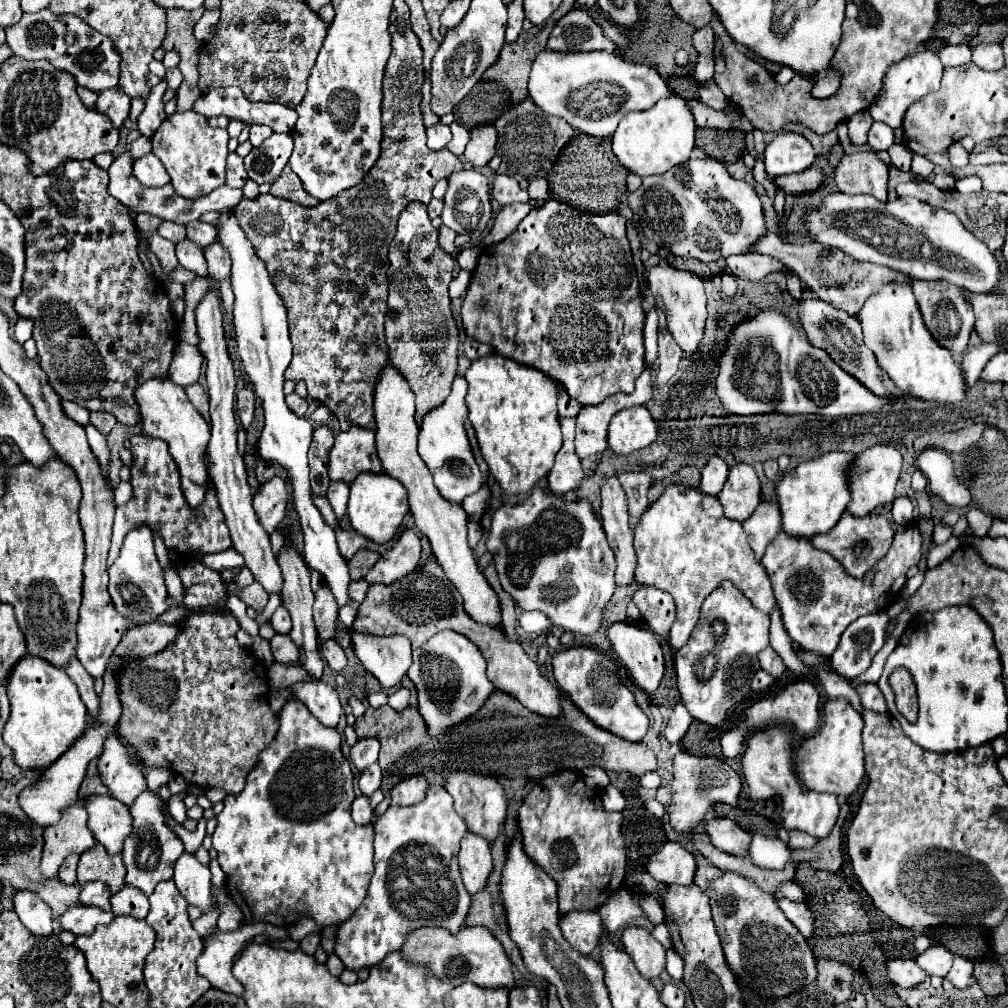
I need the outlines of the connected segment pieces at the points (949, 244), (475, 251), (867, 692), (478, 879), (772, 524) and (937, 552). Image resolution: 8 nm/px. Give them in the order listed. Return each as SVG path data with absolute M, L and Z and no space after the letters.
M829 194L819 210L807 212L809 236L839 248L855 260L869 260L919 280L945 280L969 292L991 292L1001 282L995 254L971 234L957 214L933 208L919 198L877 202L871 196Z
M465 246L465 248L461 248L461 252L457 252L457 262L463 270L473 272L477 266L477 256L479 256L479 248Z
M863 684L863 686L857 688L857 692L859 692L859 696L861 696L863 708L875 710L875 712L887 712L885 698L883 698L881 690L877 688L877 684Z
M469 832L461 842L459 864L467 892L481 892L487 886L487 880L493 872L493 856L489 842Z
M761 502L759 508L743 522L749 536L749 546L757 560L763 558L765 546L781 532L781 512L775 502Z
M952 536L949 541L941 545L934 545L932 543L927 555L927 568L931 569L941 564L959 548L959 545L960 541L955 536Z

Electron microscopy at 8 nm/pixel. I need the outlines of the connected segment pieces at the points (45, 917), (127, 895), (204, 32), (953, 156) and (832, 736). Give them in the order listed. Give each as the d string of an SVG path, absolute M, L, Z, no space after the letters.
M19 890L13 898L15 912L19 920L35 932L35 936L49 936L53 932L51 926L51 908L31 890Z
M125 886L115 896L111 896L111 906L115 914L129 914L133 918L145 918L149 912L147 896L135 886Z
M205 10L205 14L201 16L201 20L195 24L195 38L197 42L209 42L213 38L213 32L215 32L215 26L219 22L219 16L221 12L219 10Z
M960 142L952 144L947 152L953 166L966 166L968 164L970 153L960 144Z
M827 702L825 708L825 724L803 742L803 746L795 754L797 774L803 784L811 790L829 792L835 796L851 796L865 778L865 762L863 762L863 744L861 744L861 714L847 702Z

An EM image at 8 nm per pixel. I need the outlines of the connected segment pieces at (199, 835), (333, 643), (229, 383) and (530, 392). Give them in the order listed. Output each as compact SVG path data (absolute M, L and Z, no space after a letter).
M163 801L163 812L165 814L166 824L167 826L176 834L179 834L179 838L181 838L181 842L183 842L183 846L187 848L187 852L195 852L197 848L199 848L199 844L203 842L203 838L206 835L206 826L207 820L203 817L199 820L199 826L197 826L197 830L195 832L189 832L189 830L185 830L183 826L179 826L171 815L168 812L167 806Z
M327 640L327 644L321 646L321 656L327 660L327 664L329 664L335 672L341 672L341 670L347 666L345 652L343 652L343 648L339 646L337 640Z
M215 288L207 290L203 300L195 308L195 320L197 320L197 336L199 336L199 352L205 358L207 364L207 386L209 386L209 404L211 404L211 440L207 444L207 452L211 458L209 474L213 478L219 504L223 508L227 526L231 530L233 548L245 556L247 568L253 572L255 580L263 584L263 588L271 592L281 594L283 578L281 568L277 564L277 558L269 544L269 534L263 530L263 526L257 520L257 514L251 506L251 490L247 484L247 472L243 464L243 456L237 454L237 418L235 418L235 368L227 352L227 336L225 336L225 324L223 324L223 312L219 302L219 292Z
M489 354L471 362L465 380L469 384L465 396L469 420L477 432L489 472L507 494L533 490L553 468L555 454L561 448L557 384L543 372L499 354Z

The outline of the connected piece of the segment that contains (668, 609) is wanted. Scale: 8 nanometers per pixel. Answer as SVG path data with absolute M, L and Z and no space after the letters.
M639 586L639 590L633 596L635 604L641 610L643 620L647 622L647 626L667 638L669 630L671 630L671 620L675 620L675 604L673 604L673 596L659 590L657 586Z

